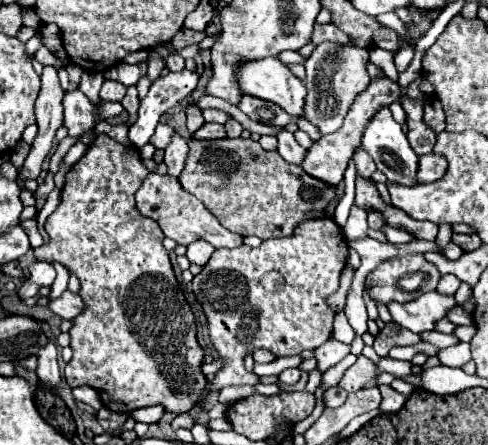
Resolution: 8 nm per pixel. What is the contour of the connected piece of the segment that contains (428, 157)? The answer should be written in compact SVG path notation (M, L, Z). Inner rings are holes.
M425 154L419 158L419 182L435 182L439 180L447 170L447 160L437 154Z

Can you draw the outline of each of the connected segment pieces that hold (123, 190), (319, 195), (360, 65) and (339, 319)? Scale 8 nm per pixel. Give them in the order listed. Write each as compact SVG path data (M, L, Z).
M97 134L95 142L87 148L85 156L71 166L71 170L67 172L65 176L65 186L61 190L61 202L57 206L57 210L47 218L45 222L45 230L49 234L49 244L43 244L39 248L35 248L35 258L37 260L43 260L43 262L61 262L69 272L73 272L79 282L81 282L81 290L79 290L79 296L85 300L85 312L81 316L75 316L71 320L71 328L69 328L69 336L71 336L71 350L73 350L73 358L71 362L67 362L65 366L65 380L71 388L77 388L77 386L91 386L93 390L99 392L99 398L103 402L105 408L113 410L113 412L121 412L121 414L129 414L137 408L143 408L143 406L163 406L165 412L171 412L171 414L183 414L183 412L189 412L193 406L197 406L209 386L205 374L201 372L201 366L203 366L203 358L205 358L205 352L203 348L199 346L197 342L197 324L195 324L195 316L191 312L191 306L187 304L185 300L185 294L183 290L179 288L179 282L173 274L173 266L169 262L169 252L163 248L163 232L161 228L157 226L157 222L141 216L141 212L137 212L137 206L135 206L135 192L137 188L141 186L141 182L145 180L145 176L149 174L149 170L141 164L141 158L137 154L135 148L125 148L121 146L117 140L109 138L107 134Z
M223 138L223 140L189 140L189 156L185 160L185 168L179 176L179 184L193 194L203 206L231 232L239 236L259 236L261 240L277 238L277 236L291 236L295 224L301 220L311 218L309 210L315 210L317 216L325 212L325 206L335 196L335 188L323 184L309 176L301 166L293 166L285 162L275 150L267 152L261 148L259 142L243 140L243 138Z
M323 42L319 44L313 54L307 58L307 100L305 100L305 114L307 120L313 122L321 134L331 134L341 128L357 92L363 92L369 86L371 76L367 74L369 52L365 48L357 48L353 44L337 44L337 42Z
M339 312L335 316L335 324L333 324L333 338L343 342L343 344L351 344L353 338L355 338L355 332L351 328L351 324L347 322L347 316L345 312Z

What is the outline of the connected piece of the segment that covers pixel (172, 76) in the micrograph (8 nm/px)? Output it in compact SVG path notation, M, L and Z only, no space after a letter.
M181 70L181 72L169 72L163 78L157 78L147 96L141 98L139 104L139 118L137 122L129 128L129 142L135 148L141 148L149 142L153 136L161 114L165 114L169 108L185 100L197 86L199 74L191 70Z

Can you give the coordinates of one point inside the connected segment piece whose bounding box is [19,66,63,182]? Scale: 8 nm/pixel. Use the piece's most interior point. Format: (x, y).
(49, 111)

